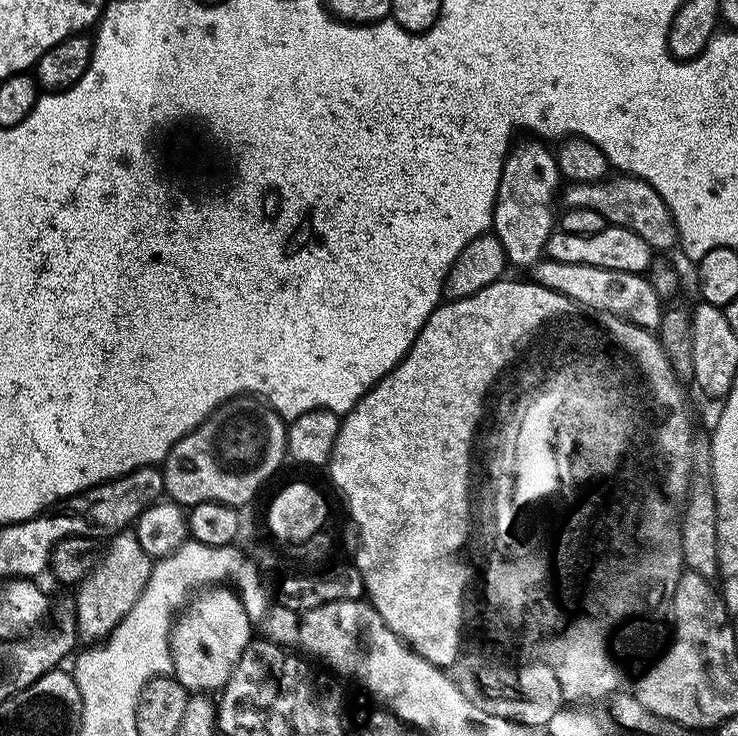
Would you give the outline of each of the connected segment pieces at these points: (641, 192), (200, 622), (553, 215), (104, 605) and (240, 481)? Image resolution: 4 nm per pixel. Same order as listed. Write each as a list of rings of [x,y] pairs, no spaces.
[[[616,174],[607,180],[600,180],[597,184],[574,184],[565,187],[562,200],[568,208],[594,210],[606,218],[609,226],[622,230],[634,230],[638,238],[643,238],[657,253],[668,252],[678,244],[676,219],[672,211],[666,206],[662,194],[654,190],[644,180],[638,180],[627,174]]]
[[[212,586],[201,591],[172,629],[172,670],[177,682],[189,694],[219,693],[230,682],[242,654],[252,645],[252,628],[254,621],[246,614],[244,601],[231,587]]]
[[[524,138],[508,153],[508,161],[502,170],[492,227],[494,235],[502,242],[508,263],[513,269],[531,270],[545,259],[548,239],[558,224],[558,212],[552,207],[556,200],[558,204],[561,188],[562,177],[556,154],[547,143],[536,138]]]
[[[129,530],[115,536],[101,555],[100,565],[79,585],[76,598],[75,622],[81,637],[88,642],[103,642],[118,630],[118,626],[138,606],[138,598],[150,586],[150,578],[154,567],[154,559],[142,548],[135,531]]]
[[[237,398],[217,408],[193,432],[183,436],[162,465],[167,499],[191,510],[202,503],[220,503],[244,510],[244,507],[271,482],[276,471],[289,459],[289,425],[283,416],[256,398]]]

